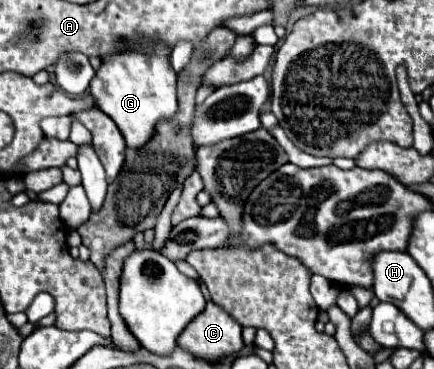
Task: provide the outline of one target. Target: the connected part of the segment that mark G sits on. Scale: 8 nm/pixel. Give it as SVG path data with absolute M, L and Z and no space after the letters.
M156 44L154 52L118 52L102 60L100 70L90 82L90 94L96 98L98 108L116 122L126 146L132 150L146 146L146 142L154 138L158 122L172 120L178 114L176 72L168 66L168 58L170 50L164 44Z

